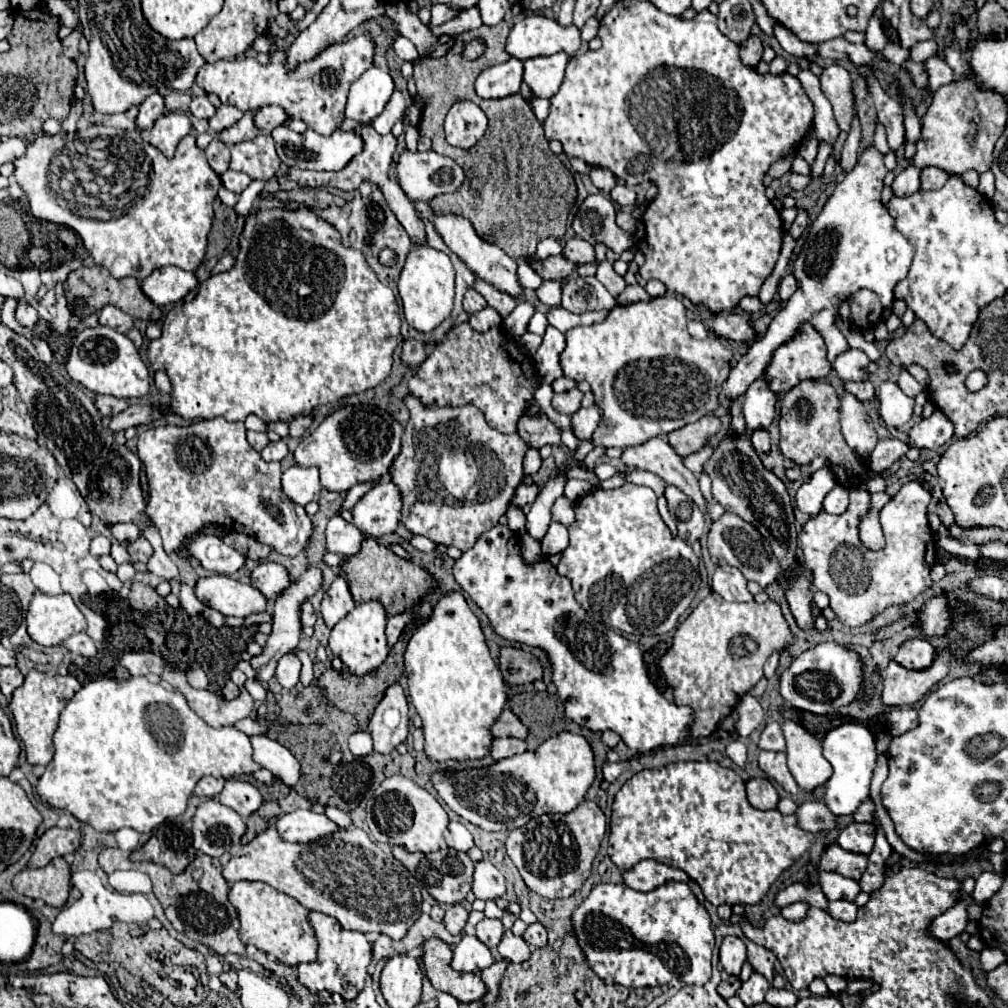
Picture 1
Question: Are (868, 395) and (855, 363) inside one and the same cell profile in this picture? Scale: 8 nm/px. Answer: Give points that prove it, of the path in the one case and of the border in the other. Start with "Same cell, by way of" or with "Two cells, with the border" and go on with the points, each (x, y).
Two cells, with the border (843, 382), (849, 380), (861, 381), (868, 379)

